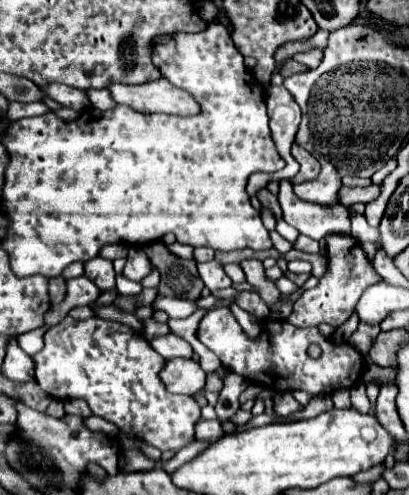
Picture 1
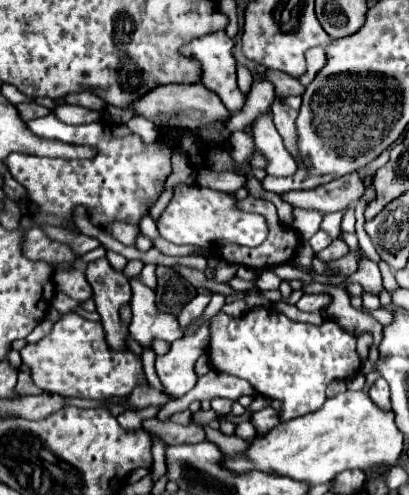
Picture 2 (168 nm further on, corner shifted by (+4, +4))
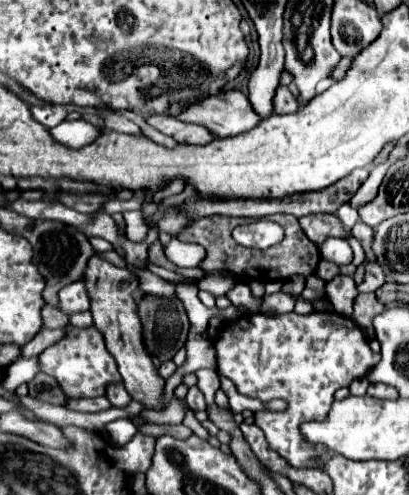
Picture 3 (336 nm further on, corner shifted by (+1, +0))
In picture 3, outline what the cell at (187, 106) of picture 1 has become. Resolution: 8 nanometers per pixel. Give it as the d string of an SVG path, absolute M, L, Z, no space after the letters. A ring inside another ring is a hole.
M237 90L189 102L175 118L187 124L205 126L219 138L243 134L259 124L259 116L253 112L247 96Z

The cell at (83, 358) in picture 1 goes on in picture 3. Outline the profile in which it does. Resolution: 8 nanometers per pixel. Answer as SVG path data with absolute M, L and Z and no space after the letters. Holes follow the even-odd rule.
M67 326L65 336L45 348L39 356L39 368L47 376L53 376L57 384L61 384L61 390L69 398L89 398L89 396L105 396L105 386L121 382L121 374L117 372L117 364L109 352L105 352L103 336L97 332L95 326L87 328L77 328L77 326Z

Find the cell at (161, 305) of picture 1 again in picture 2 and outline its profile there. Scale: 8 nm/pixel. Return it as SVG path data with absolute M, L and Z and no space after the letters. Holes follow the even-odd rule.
M145 264L140 275L139 279L148 287L155 290L156 288L156 274L155 274L156 265L155 264Z

